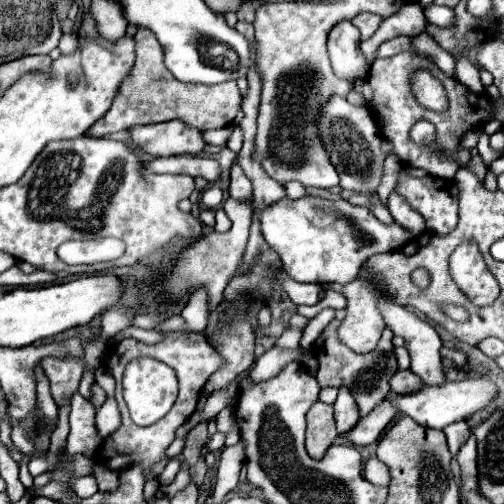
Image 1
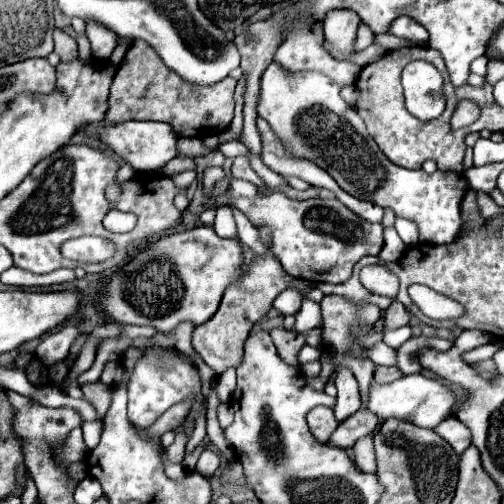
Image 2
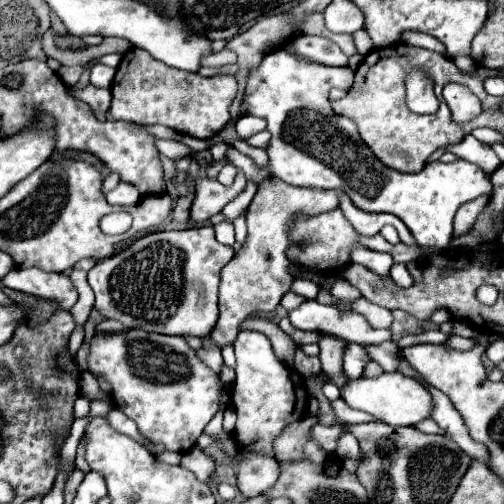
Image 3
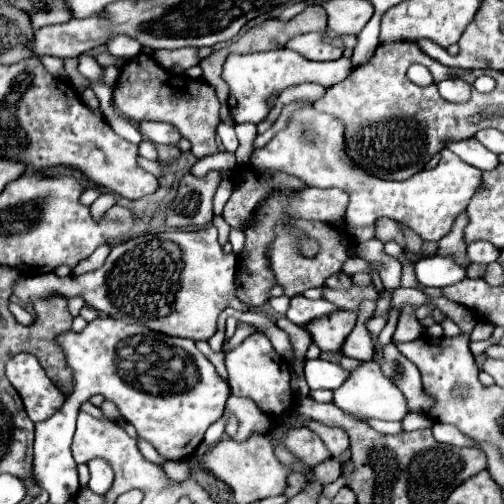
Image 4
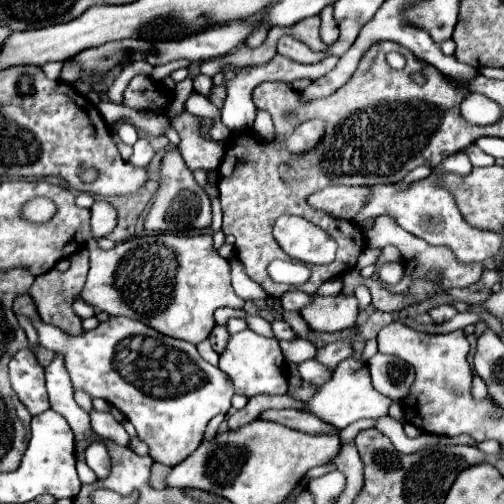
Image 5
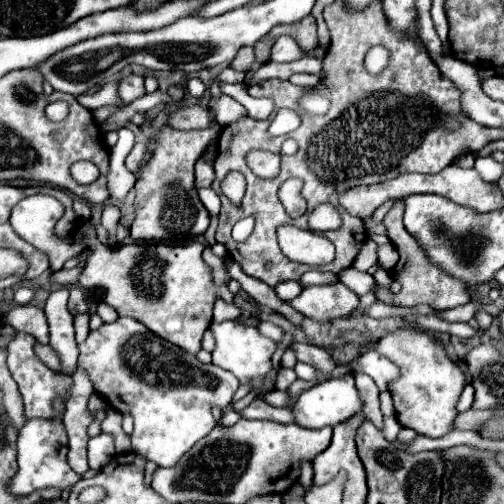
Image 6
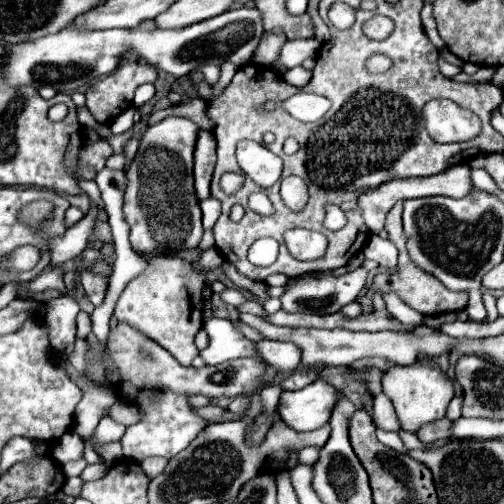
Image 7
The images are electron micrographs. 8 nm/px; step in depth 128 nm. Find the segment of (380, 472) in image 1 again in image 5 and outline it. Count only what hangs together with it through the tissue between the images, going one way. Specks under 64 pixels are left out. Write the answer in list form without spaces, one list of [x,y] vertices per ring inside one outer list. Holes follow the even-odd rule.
[[[266,410],[262,414],[262,420],[270,420],[270,422],[278,422],[284,424],[288,428],[294,430],[302,430],[308,434],[338,434],[336,428],[332,428],[330,424],[324,424],[324,420],[318,420],[318,416],[312,416],[308,412],[300,412],[300,410]]]

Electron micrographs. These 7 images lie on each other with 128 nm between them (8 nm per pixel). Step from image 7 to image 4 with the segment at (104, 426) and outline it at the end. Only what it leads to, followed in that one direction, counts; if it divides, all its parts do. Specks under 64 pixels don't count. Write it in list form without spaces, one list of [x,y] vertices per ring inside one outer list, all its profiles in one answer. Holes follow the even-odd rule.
[[[90,460],[88,468],[90,468],[88,488],[96,494],[106,494],[108,488],[112,486],[112,480],[114,480],[112,468],[108,468],[108,464],[104,460]]]

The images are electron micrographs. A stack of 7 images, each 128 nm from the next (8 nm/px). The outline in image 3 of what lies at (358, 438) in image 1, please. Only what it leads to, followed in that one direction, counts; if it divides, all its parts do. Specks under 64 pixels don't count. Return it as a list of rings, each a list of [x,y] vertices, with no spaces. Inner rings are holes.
[[[316,424],[312,428],[312,436],[322,444],[322,448],[328,452],[328,454],[334,454],[336,450],[336,442],[338,438],[348,432],[348,426],[346,424],[334,424],[334,426],[322,426],[322,424]]]

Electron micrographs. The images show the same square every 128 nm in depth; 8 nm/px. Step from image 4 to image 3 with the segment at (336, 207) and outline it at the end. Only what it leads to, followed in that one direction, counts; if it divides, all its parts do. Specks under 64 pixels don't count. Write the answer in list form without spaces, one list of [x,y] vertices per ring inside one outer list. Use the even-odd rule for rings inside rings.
[[[268,178],[258,186],[258,194],[254,196],[248,212],[248,238],[242,244],[240,252],[222,268],[220,280],[220,316],[216,326],[208,336],[202,338],[202,348],[224,348],[226,344],[234,344],[240,324],[258,312],[272,312],[280,304],[282,296],[290,290],[294,280],[292,272],[288,272],[288,258],[284,250],[286,244],[286,224],[294,220],[296,214],[316,216],[320,212],[332,210],[338,206],[338,194],[334,190],[312,190],[284,184],[282,180],[272,182]]]

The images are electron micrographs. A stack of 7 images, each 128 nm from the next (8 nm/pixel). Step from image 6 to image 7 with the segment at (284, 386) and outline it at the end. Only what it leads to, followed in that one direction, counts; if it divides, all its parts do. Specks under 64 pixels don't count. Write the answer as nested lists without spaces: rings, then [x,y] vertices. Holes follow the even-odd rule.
[[[268,384],[268,386],[264,386],[264,388],[260,390],[262,402],[264,402],[264,414],[272,414],[272,412],[276,410],[280,392],[282,392],[282,388],[276,388],[276,384]]]

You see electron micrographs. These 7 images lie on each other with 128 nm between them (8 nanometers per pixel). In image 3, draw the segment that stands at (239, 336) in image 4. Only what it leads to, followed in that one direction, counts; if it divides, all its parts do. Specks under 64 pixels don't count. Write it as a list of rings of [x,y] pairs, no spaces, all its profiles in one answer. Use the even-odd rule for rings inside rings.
[[[248,318],[242,322],[242,330],[258,330],[262,334],[266,334],[274,346],[274,352],[278,356],[278,360],[285,365],[294,365],[294,353],[296,352],[296,342],[284,334],[280,330],[278,324],[264,320],[264,318]]]

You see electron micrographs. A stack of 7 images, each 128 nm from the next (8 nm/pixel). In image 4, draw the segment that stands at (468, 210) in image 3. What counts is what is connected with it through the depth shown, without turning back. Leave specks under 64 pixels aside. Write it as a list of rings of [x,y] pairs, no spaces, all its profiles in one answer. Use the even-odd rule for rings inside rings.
[[[460,212],[456,218],[456,226],[452,226],[452,232],[448,232],[440,242],[424,242],[424,252],[426,256],[452,256],[460,266],[468,268],[468,258],[466,258],[466,246],[464,246],[464,228],[468,224],[468,214]]]

